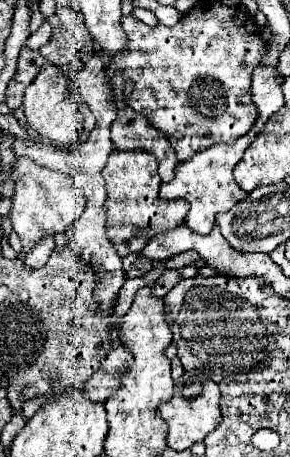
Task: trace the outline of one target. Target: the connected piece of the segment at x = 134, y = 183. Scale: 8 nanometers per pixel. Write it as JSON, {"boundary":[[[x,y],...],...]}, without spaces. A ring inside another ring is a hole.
{"boundary":[[[113,150],[109,154],[107,166],[103,168],[105,188],[107,188],[107,220],[105,230],[109,240],[115,244],[119,256],[127,256],[131,252],[141,252],[143,246],[159,232],[173,230],[185,222],[189,212],[187,200],[163,200],[159,198],[159,172],[157,162],[151,152],[145,150]]]}

